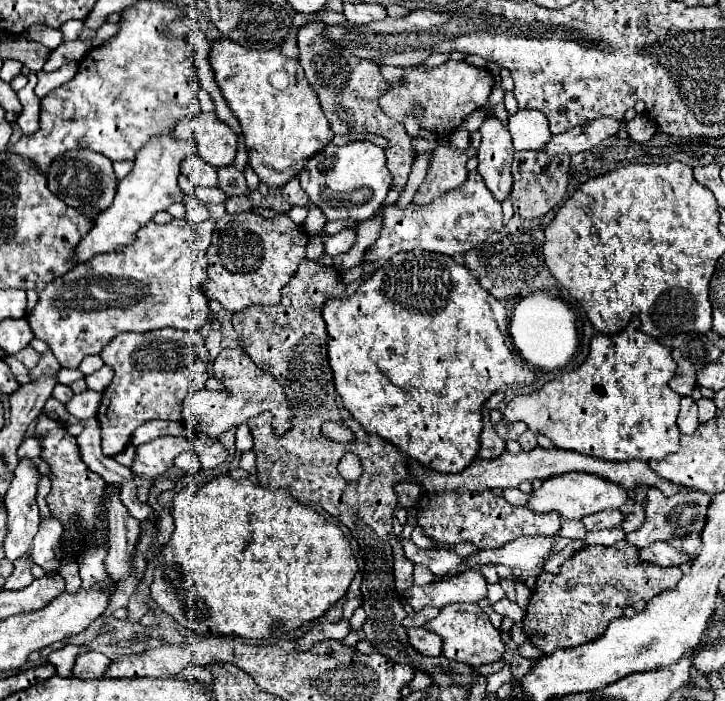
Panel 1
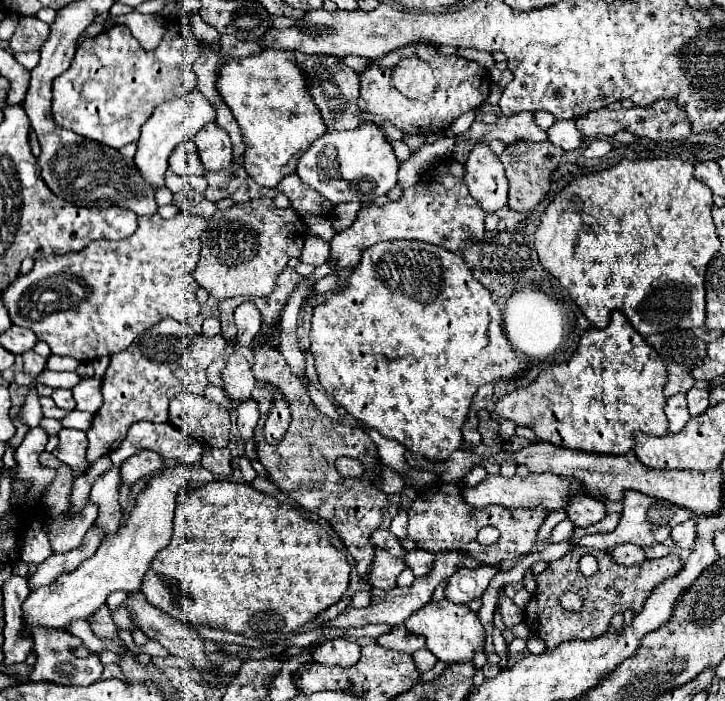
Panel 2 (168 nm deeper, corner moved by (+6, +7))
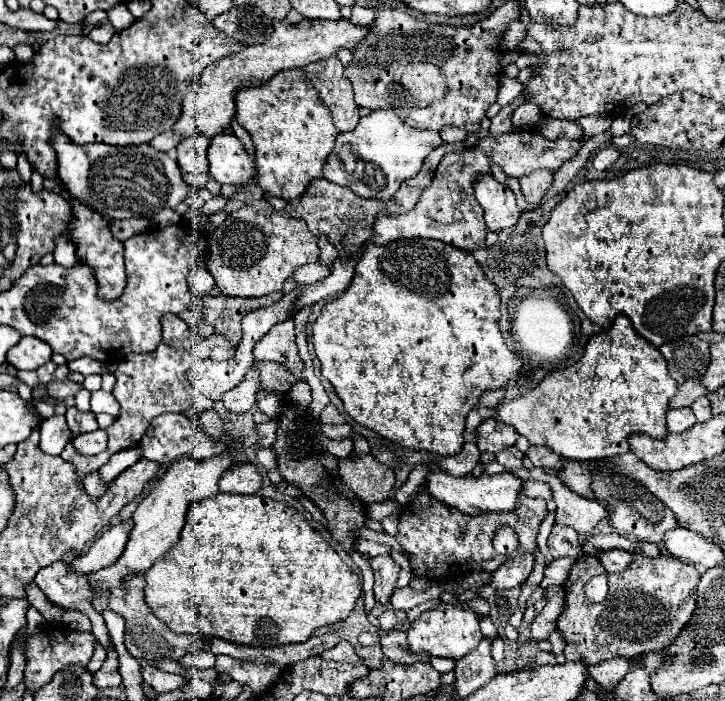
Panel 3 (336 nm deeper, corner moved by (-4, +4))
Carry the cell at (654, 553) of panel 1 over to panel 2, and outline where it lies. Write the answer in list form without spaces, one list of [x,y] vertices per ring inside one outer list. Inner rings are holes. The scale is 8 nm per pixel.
[[[622,544],[622,546],[616,546],[612,550],[612,556],[618,564],[624,564],[624,566],[634,566],[638,562],[644,562],[646,560],[646,554],[640,546],[634,546],[634,544]]]

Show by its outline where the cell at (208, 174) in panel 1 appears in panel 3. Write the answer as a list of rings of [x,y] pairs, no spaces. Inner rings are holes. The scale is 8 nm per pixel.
[[[204,135],[188,137],[178,145],[178,163],[188,173],[208,173],[208,151],[210,139]]]

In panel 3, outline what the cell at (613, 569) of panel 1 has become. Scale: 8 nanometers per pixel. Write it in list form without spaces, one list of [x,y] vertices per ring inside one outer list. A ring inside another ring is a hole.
[[[582,555],[564,583],[566,607],[558,617],[558,629],[566,639],[564,657],[568,661],[584,661],[592,667],[614,657],[634,659],[642,653],[660,651],[672,645],[696,609],[700,573],[694,565],[682,563],[680,559],[668,555],[634,555],[632,565],[628,565],[624,573],[608,575],[608,603],[592,603],[584,595],[584,585],[590,577],[600,573],[600,561],[594,555]]]

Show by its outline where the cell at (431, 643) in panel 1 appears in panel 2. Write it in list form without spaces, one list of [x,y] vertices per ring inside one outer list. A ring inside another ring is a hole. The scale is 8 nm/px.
[[[396,626],[392,628],[392,632],[378,636],[378,644],[402,654],[414,654],[416,650],[424,648],[426,642],[422,642],[422,638],[418,638],[416,634],[410,634],[410,630],[406,630],[404,626]]]

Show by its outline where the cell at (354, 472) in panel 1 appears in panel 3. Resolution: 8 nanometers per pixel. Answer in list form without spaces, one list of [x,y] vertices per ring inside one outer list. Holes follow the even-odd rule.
[[[352,453],[338,461],[338,473],[344,485],[348,485],[360,501],[366,505],[386,501],[394,487],[394,471],[380,463],[374,455]]]

